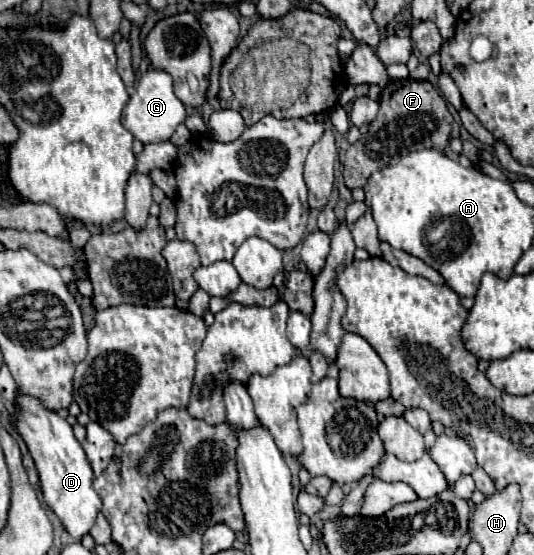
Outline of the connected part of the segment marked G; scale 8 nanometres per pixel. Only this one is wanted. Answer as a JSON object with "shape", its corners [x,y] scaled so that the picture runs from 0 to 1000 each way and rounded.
{"shape":[[[279,123],[257,148],[249,173],[230,195],[230,227],[268,259],[316,252],[328,231],[346,216],[346,191],[324,166],[324,141],[294,123]]]}

